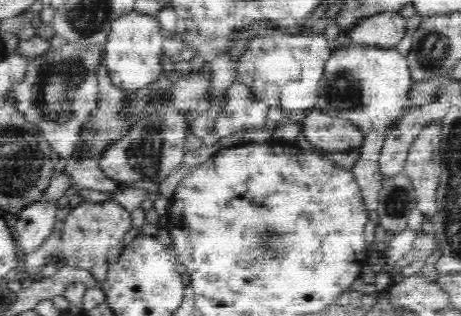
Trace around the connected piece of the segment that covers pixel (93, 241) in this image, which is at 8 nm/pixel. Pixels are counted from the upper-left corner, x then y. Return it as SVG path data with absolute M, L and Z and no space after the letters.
M82 202L71 209L64 219L59 251L68 266L91 270L94 265L110 261L121 246L124 235L131 229L130 212L118 202Z

